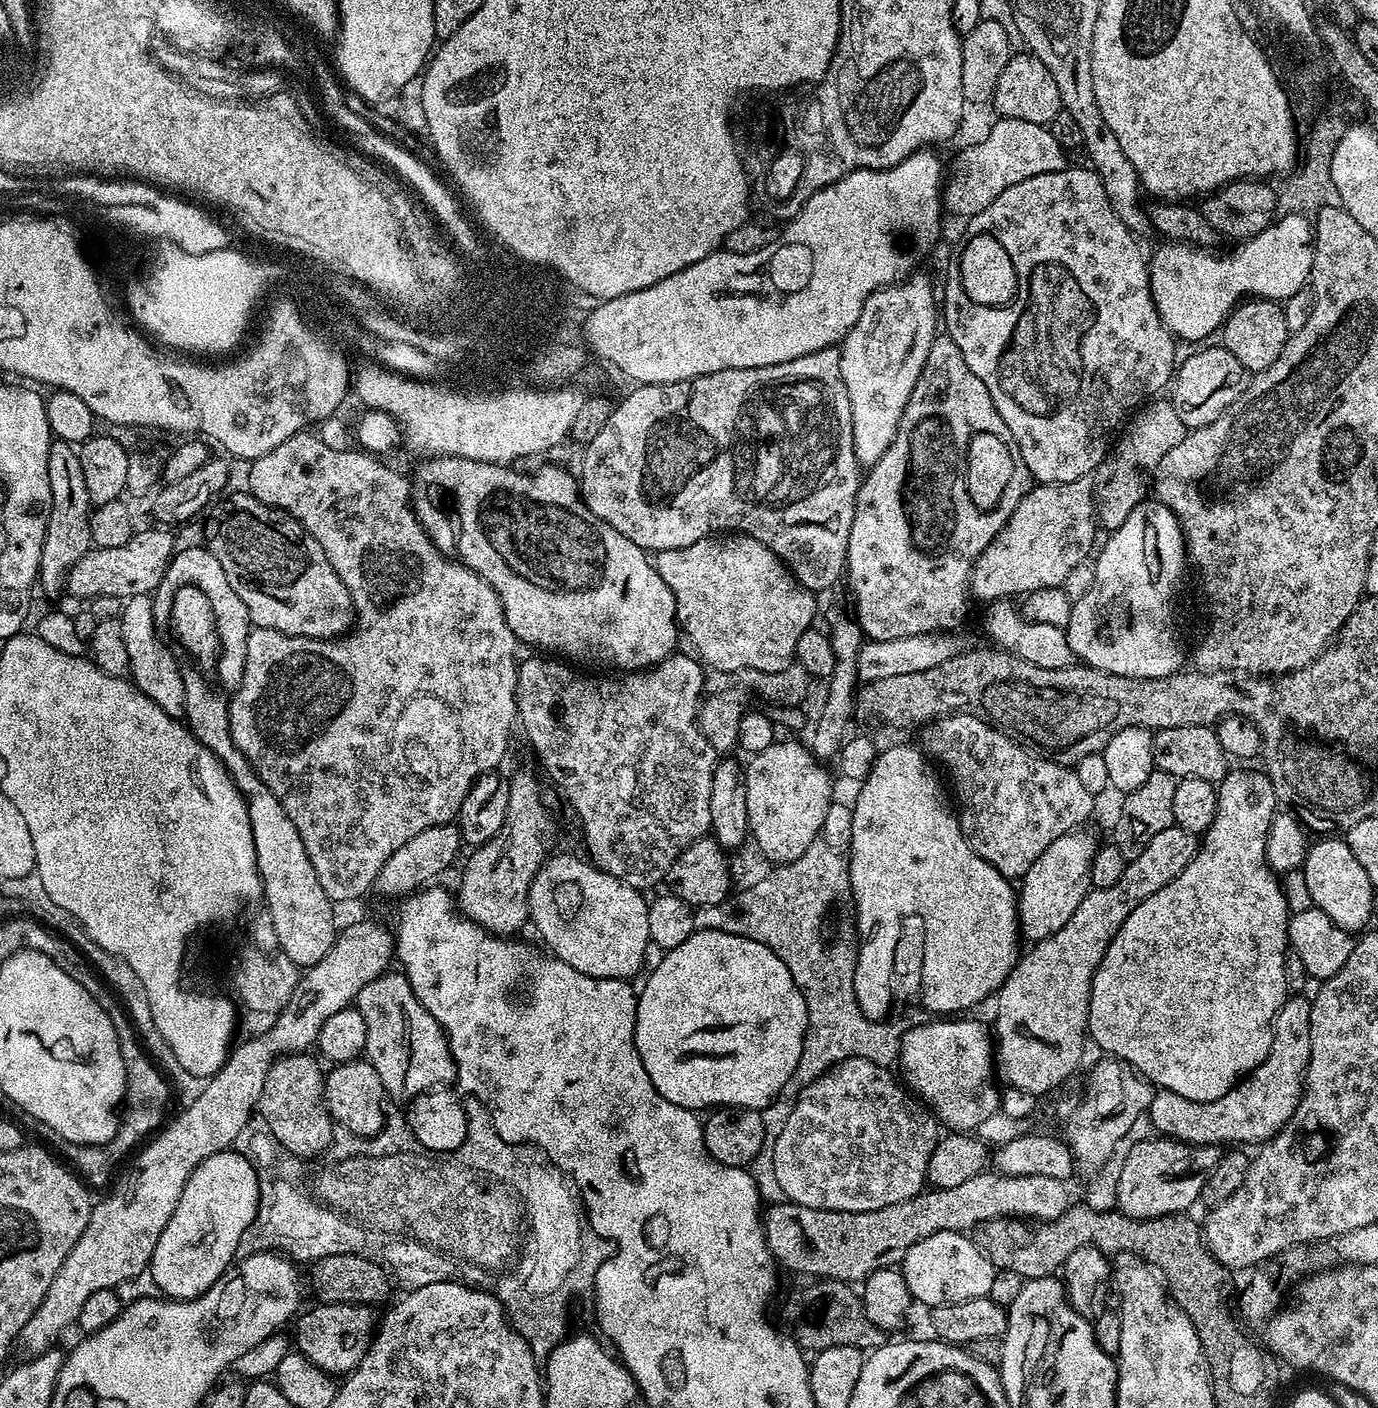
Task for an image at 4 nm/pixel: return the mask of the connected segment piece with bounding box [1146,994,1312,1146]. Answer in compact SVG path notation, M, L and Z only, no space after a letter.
M1292 994L1284 1001L1284 1005L1278 1010L1276 1020L1272 1024L1272 1045L1270 1046L1270 1054L1259 1064L1252 1072L1243 1077L1239 1082L1233 1084L1232 1089L1226 1094L1222 1094L1222 1098L1218 1098L1214 1102L1190 1102L1190 1098L1182 1098L1182 1094L1174 1094L1173 1092L1165 1092L1163 1090L1153 1091L1152 1101L1148 1107L1146 1116L1147 1119L1152 1119L1152 1124L1157 1128L1159 1135L1164 1138L1179 1140L1189 1146L1199 1146L1202 1144L1211 1144L1213 1146L1248 1146L1244 1144L1253 1144L1259 1146L1266 1140L1271 1140L1272 1137L1279 1134L1282 1126L1286 1126L1286 1122L1290 1122L1290 1118L1294 1114L1294 1110L1300 1105L1300 1098L1304 1094L1304 1071L1308 1068L1310 1062L1310 1010L1312 1009L1312 1001L1307 995Z

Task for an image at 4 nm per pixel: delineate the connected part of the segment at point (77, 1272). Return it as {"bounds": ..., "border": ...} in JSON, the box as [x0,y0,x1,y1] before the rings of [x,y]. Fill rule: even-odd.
{"bounds":[18,920,396,1357],"border":[[[360,920],[357,924],[346,925],[345,928],[343,925],[337,931],[334,946],[330,946],[326,958],[322,958],[322,962],[318,962],[313,968],[303,969],[297,989],[294,990],[285,1008],[274,1016],[271,1021],[273,1024],[261,1036],[256,1036],[245,1044],[237,1043],[231,1049],[227,1062],[214,1075],[207,1077],[200,1091],[189,1099],[192,1101],[173,1120],[171,1117],[131,1157],[130,1163],[107,1189],[108,1196],[102,1197],[101,1200],[99,1197],[98,1202],[93,1203],[90,1222],[86,1222],[82,1238],[74,1242],[74,1250],[66,1254],[66,1262],[62,1262],[54,1282],[50,1282],[46,1298],[42,1298],[42,1304],[38,1306],[30,1322],[22,1326],[18,1337],[18,1348],[25,1352],[23,1354],[25,1357],[37,1356],[53,1347],[57,1343],[56,1339],[68,1327],[76,1324],[78,1314],[82,1314],[82,1305],[86,1302],[86,1298],[90,1298],[90,1294],[107,1288],[119,1289],[120,1284],[142,1275],[143,1272],[145,1275],[149,1271],[154,1246],[158,1246],[158,1238],[162,1238],[162,1230],[166,1230],[166,1222],[170,1222],[170,1214],[174,1214],[190,1174],[206,1158],[229,1151],[235,1145],[238,1134],[249,1127],[248,1119],[257,1111],[262,1086],[266,1082],[272,1061],[280,1059],[281,1056],[307,1053],[311,1049],[308,1047],[311,1044],[313,1047],[319,1041],[320,1031],[322,1026],[326,1026],[326,1021],[333,1014],[338,1014],[338,1010],[349,1007],[362,990],[362,986],[366,986],[366,982],[374,982],[374,978],[389,971],[391,964],[388,963],[393,963],[395,950],[396,941],[391,927],[383,928],[372,920]]]}

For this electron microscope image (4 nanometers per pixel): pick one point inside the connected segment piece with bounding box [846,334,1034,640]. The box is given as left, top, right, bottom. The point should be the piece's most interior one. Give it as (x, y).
(915, 535)

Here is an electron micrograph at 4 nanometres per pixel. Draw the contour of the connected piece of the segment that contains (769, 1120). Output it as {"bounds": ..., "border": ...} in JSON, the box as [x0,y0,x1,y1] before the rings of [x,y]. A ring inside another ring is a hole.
{"bounds":[749,1046,850,1205],"border":[[[802,1046],[802,1055],[798,1058],[798,1064],[794,1068],[794,1074],[790,1076],[790,1080],[782,1086],[782,1090],[776,1095],[775,1099],[761,1109],[760,1117],[763,1124],[763,1142],[762,1149],[755,1155],[755,1158],[749,1164],[749,1172],[755,1180],[756,1189],[759,1190],[761,1199],[769,1205],[783,1204],[787,1201],[786,1194],[780,1188],[778,1179],[776,1179],[776,1171],[774,1169],[774,1148],[776,1140],[780,1137],[788,1117],[790,1116],[794,1103],[805,1087],[810,1085],[817,1077],[827,1072],[829,1068],[850,1058],[848,1048],[812,1048],[812,1046]]]}

